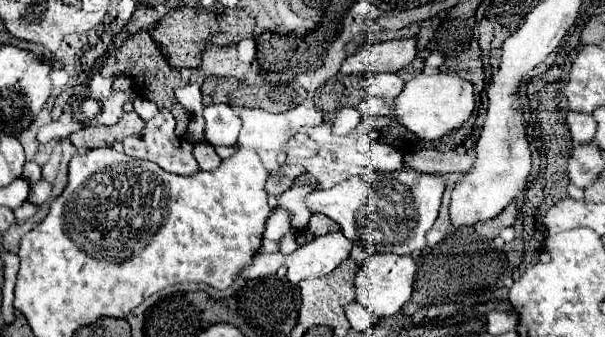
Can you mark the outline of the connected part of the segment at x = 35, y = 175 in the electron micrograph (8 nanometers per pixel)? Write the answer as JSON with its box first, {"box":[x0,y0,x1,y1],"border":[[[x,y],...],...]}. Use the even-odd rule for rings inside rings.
{"box":[22,161,42,184],"border":[[[34,161],[26,162],[22,177],[31,184],[35,184],[42,179],[42,168]]]}

